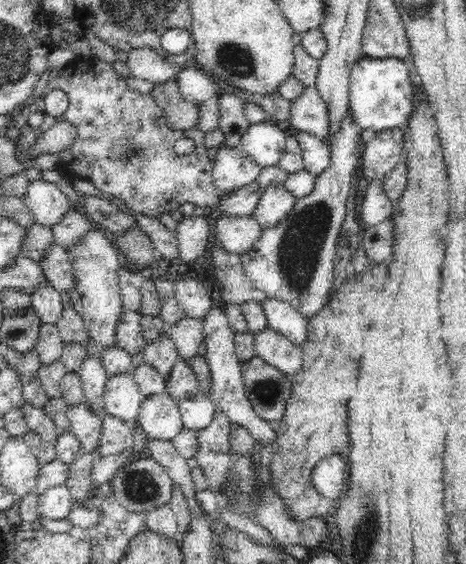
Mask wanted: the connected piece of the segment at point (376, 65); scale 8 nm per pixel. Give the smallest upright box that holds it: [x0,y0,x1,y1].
[349,56,416,134]

